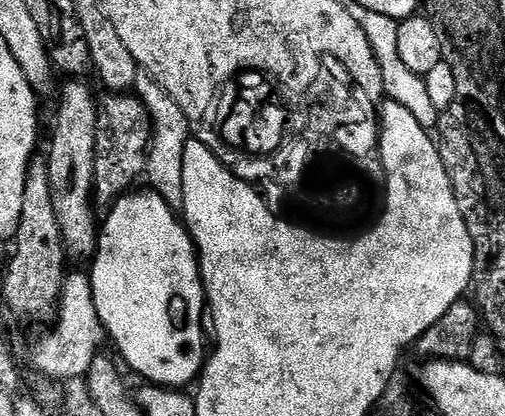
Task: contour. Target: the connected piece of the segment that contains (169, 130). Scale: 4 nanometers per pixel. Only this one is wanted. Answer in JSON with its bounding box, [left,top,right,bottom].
[133,75,192,209]

